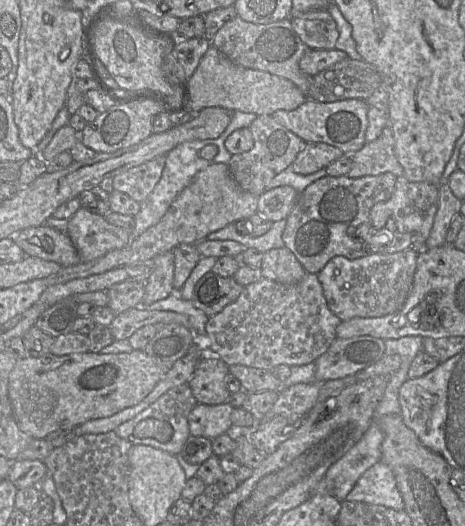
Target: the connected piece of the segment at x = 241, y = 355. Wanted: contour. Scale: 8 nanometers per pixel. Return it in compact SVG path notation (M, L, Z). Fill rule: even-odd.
M306 273L300 282L292 285L282 284L262 278L258 282L243 287L243 291L235 302L227 305L220 313L209 317L206 323L205 347L207 353L221 358L228 366L243 365L269 371L281 364L288 366L301 366L315 362L328 350L332 342L337 338L336 328L340 323L341 320L332 313L327 305L323 288L317 277L317 274Z

